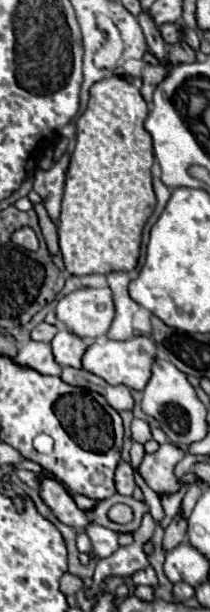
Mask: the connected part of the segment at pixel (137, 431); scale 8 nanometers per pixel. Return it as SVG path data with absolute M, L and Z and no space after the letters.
M133 419L133 423L131 423L131 437L137 443L147 443L151 439L149 425L145 421L141 421L141 419Z

